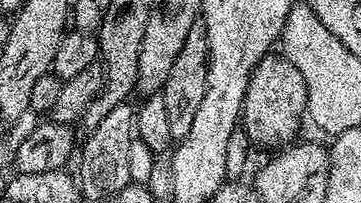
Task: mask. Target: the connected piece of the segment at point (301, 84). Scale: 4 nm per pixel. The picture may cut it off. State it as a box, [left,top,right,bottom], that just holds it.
[242,52,308,148]

